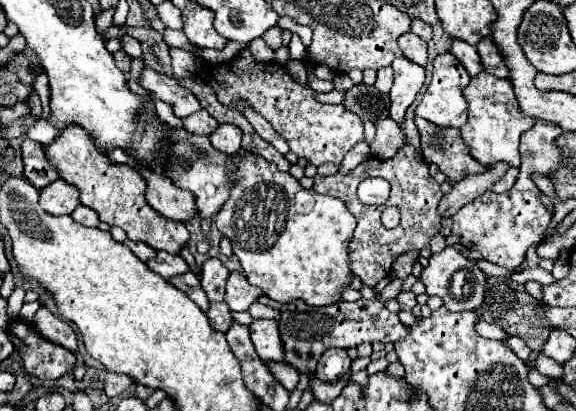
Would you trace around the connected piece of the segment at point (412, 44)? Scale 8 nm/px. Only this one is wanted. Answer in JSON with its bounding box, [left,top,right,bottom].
[397,31,427,67]

